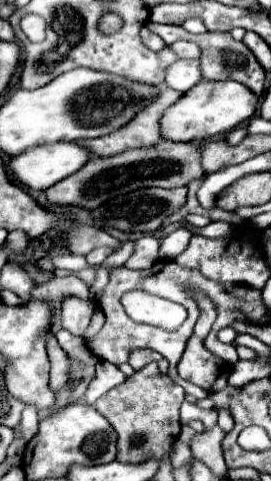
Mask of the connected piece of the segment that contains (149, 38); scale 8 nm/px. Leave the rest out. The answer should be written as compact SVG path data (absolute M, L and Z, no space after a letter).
M143 26L140 30L140 36L142 36L142 41L144 41L146 47L148 45L160 45L160 49L165 47L164 41L158 35L154 35L146 26Z

